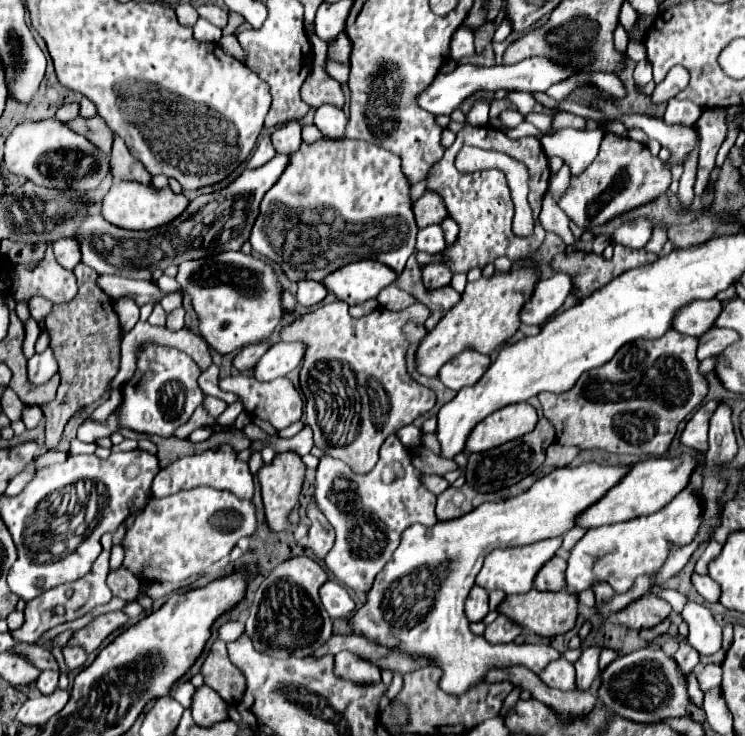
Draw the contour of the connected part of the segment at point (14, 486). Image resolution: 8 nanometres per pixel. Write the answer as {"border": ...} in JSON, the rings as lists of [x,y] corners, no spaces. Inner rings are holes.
{"border":[[[27,468],[20,474],[18,474],[8,485],[4,492],[4,495],[8,497],[18,495],[32,478],[34,478],[35,470],[33,468]]]}

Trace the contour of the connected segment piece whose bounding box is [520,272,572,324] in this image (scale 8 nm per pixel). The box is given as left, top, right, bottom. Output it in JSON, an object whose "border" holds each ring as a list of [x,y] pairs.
{"border":[[[554,274],[552,278],[540,280],[534,292],[534,298],[526,302],[522,308],[522,322],[524,324],[544,324],[548,316],[552,316],[566,300],[572,290],[570,274]]]}

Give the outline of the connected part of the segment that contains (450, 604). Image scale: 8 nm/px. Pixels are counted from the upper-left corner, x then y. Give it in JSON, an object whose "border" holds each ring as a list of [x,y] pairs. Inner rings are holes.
{"border":[[[596,462],[558,468],[514,498],[484,502],[462,518],[438,522],[430,528],[422,524],[410,526],[404,530],[390,562],[376,576],[368,592],[368,602],[352,616],[350,626],[354,632],[382,646],[398,646],[408,654],[430,658],[444,672],[440,688],[454,696],[464,694],[474,682],[484,680],[484,674],[492,666],[524,664],[540,674],[548,662],[560,658],[558,650],[548,644],[488,644],[482,636],[470,632],[464,600],[490,550],[526,546],[562,536],[574,528],[578,516],[614,488],[628,470],[630,466],[602,466]]]}

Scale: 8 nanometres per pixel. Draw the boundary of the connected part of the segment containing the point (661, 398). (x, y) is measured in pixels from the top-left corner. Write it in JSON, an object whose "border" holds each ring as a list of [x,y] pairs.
{"border":[[[668,330],[658,340],[634,340],[622,346],[622,350],[618,350],[604,366],[582,374],[572,390],[562,394],[538,394],[544,418],[554,426],[556,442],[562,446],[578,446],[580,450],[600,448],[612,454],[666,454],[678,424],[704,400],[708,392],[708,380],[698,372],[698,360],[694,358],[696,346],[698,338],[674,334],[674,330]]]}

